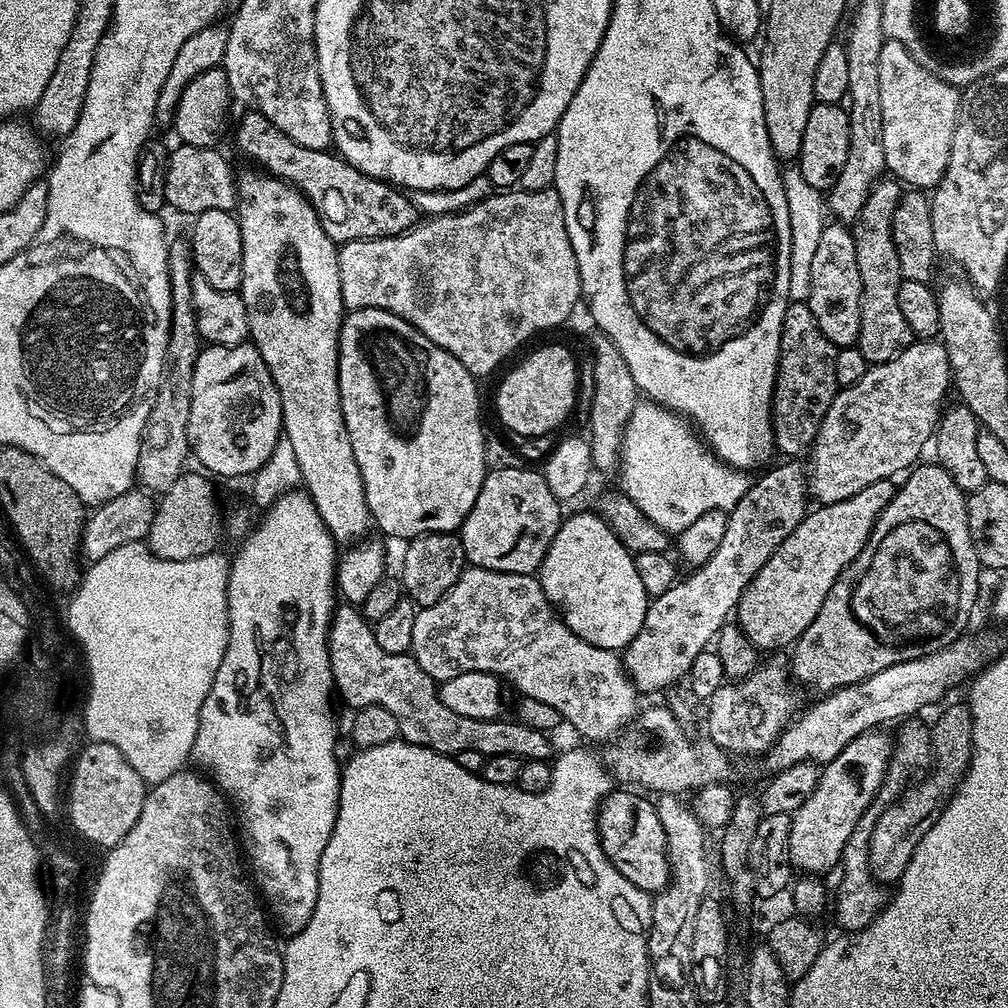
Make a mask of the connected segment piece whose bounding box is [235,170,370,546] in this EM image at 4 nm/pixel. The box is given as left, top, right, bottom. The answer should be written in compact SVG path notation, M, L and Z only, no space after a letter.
M251 170L235 177L236 179L236 199L238 201L238 219L242 230L242 282L239 286L239 294L242 302L246 306L248 315L248 335L251 343L255 344L258 354L262 354L262 362L270 370L274 378L274 386L278 386L278 394L282 402L282 429L283 439L294 446L294 454L298 457L298 470L303 487L308 493L308 497L314 502L318 514L322 514L322 522L326 522L326 530L335 538L337 545L351 546L358 540L363 540L369 535L370 517L366 506L366 490L362 486L362 474L358 470L358 462L354 462L354 450L350 446L350 438L346 434L346 422L342 418L340 409L340 395L338 394L338 338L340 337L340 327L346 315L346 309L342 302L341 282L338 278L338 245L335 240L331 240L322 230L322 222L314 210L314 206L304 197L300 189L293 184L287 184L284 180L276 176L269 176L264 170Z

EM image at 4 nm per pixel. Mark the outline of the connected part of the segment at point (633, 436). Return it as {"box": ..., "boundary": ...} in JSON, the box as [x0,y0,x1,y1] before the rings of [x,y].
{"box":[619,402,750,534],"boundary":[[[651,402],[637,403],[630,422],[626,422],[619,472],[619,491],[628,496],[654,526],[669,534],[686,530],[690,522],[707,512],[731,512],[750,483],[749,473],[719,460],[683,416]]]}

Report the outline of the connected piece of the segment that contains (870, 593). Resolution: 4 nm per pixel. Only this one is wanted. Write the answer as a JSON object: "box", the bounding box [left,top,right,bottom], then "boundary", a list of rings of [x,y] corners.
{"box":[791,463,982,694],"boundary":[[[917,463],[903,477],[904,485],[893,491],[892,501],[881,510],[866,546],[854,563],[840,573],[834,586],[830,586],[822,610],[818,610],[814,622],[806,626],[791,649],[791,675],[817,694],[836,692],[862,682],[886,670],[886,666],[929,656],[965,635],[964,627],[976,608],[982,573],[970,538],[968,502],[958,482],[946,474],[941,464],[924,463]]]}

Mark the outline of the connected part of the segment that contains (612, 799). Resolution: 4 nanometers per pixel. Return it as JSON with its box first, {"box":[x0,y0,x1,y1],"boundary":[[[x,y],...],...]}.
{"box":[597,790,670,894],"boundary":[[[613,790],[601,801],[597,813],[597,828],[600,831],[600,845],[610,858],[614,870],[634,882],[638,890],[655,894],[663,892],[670,882],[668,875],[668,855],[666,854],[666,830],[658,818],[655,803],[647,795],[636,790]]]}

